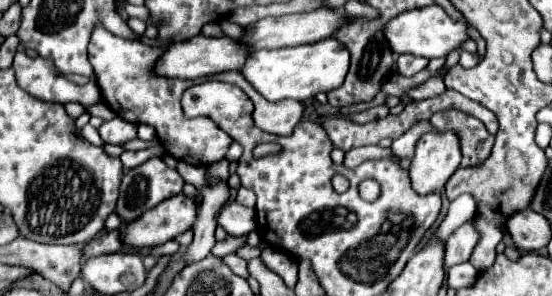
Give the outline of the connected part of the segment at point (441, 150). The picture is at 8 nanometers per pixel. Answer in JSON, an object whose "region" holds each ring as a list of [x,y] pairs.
{"region":[[[453,131],[425,133],[409,167],[411,185],[417,193],[441,191],[461,163],[461,143]]]}

